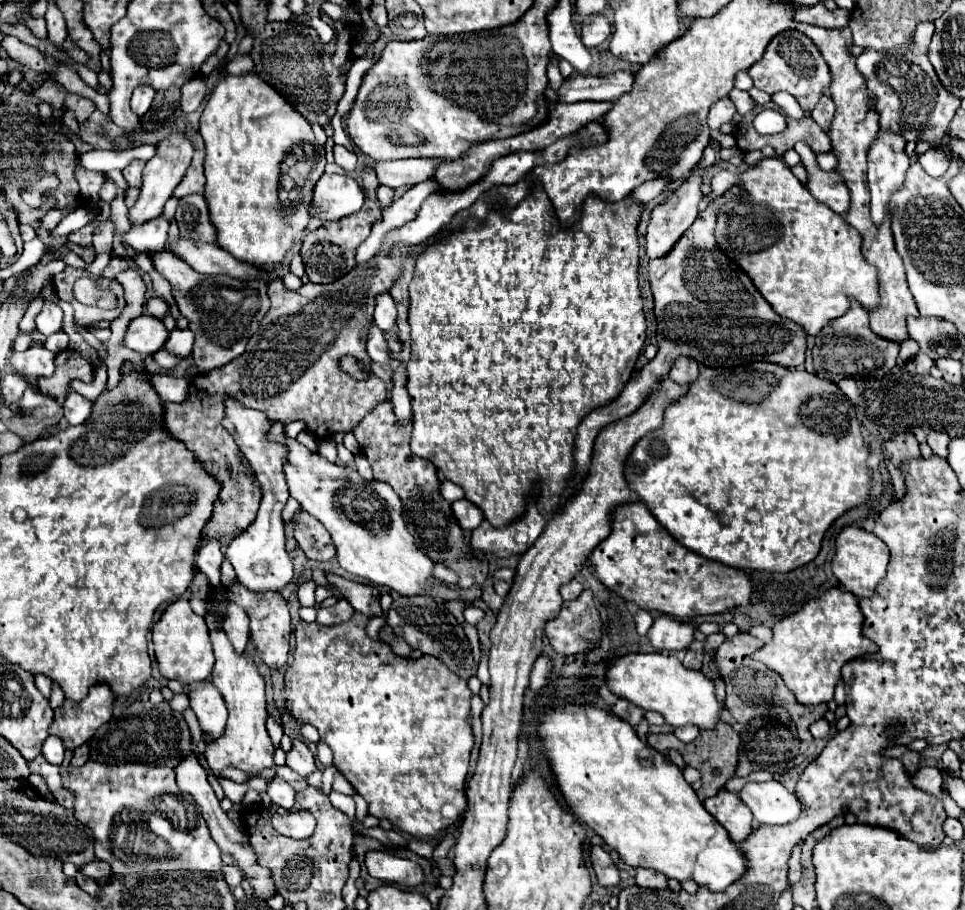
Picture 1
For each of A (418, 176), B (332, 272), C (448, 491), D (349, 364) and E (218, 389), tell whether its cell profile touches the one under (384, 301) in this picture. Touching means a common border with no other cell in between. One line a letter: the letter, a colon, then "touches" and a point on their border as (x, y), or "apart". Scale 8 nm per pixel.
A: apart
B: apart
C: apart
D: apart
E: touches (374, 302)

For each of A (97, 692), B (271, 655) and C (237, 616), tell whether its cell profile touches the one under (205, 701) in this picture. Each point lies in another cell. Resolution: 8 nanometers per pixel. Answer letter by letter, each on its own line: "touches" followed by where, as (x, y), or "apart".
A: apart
B: apart
C: apart

